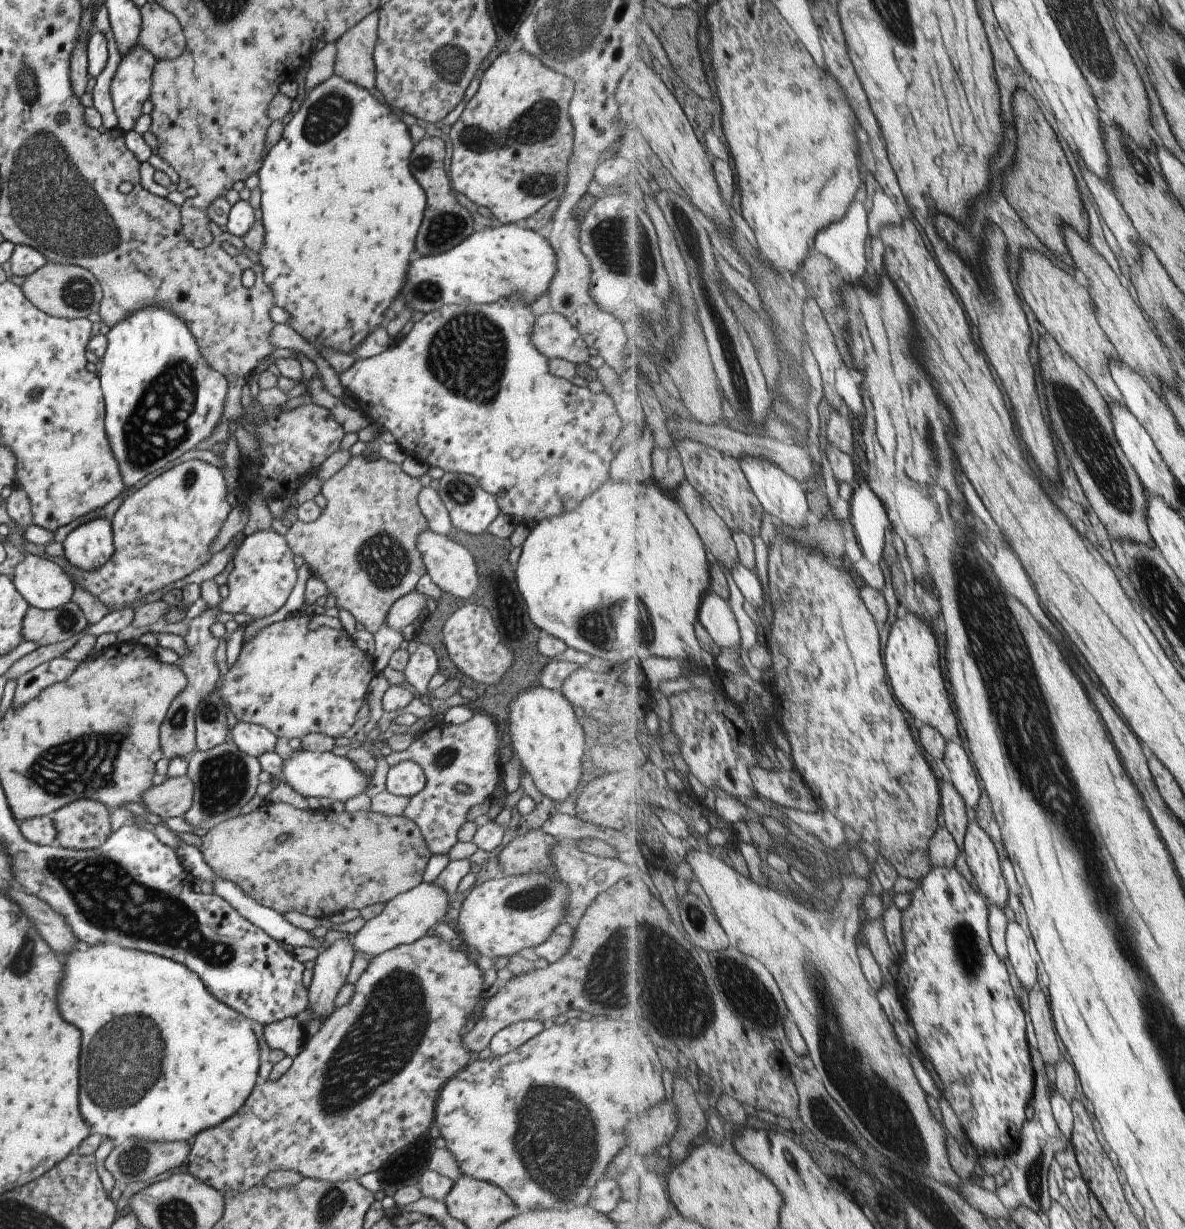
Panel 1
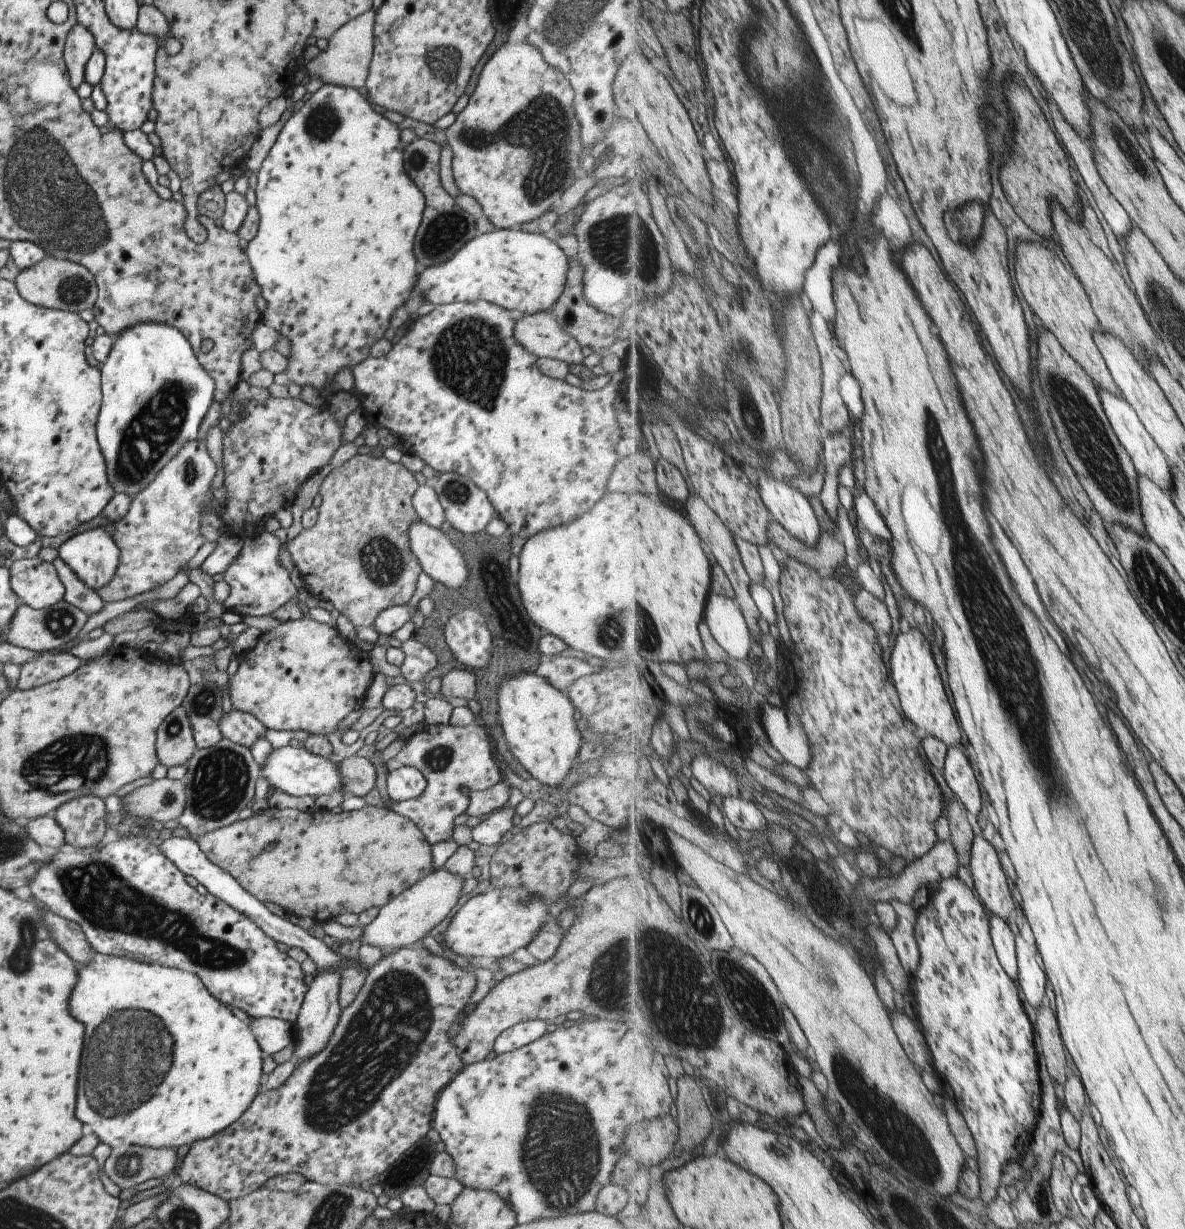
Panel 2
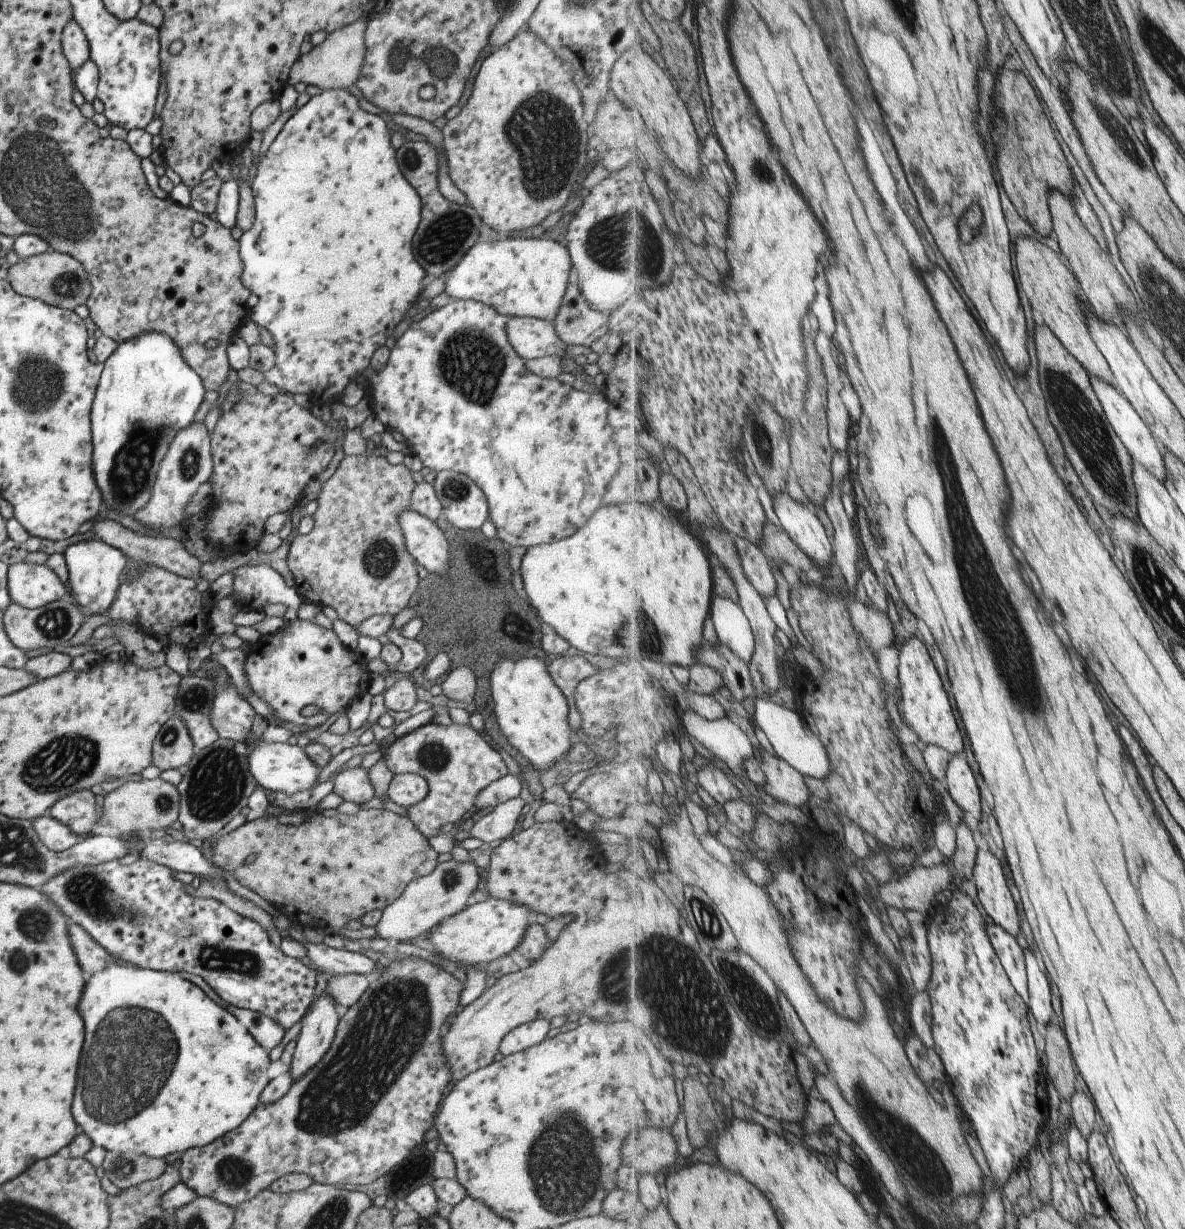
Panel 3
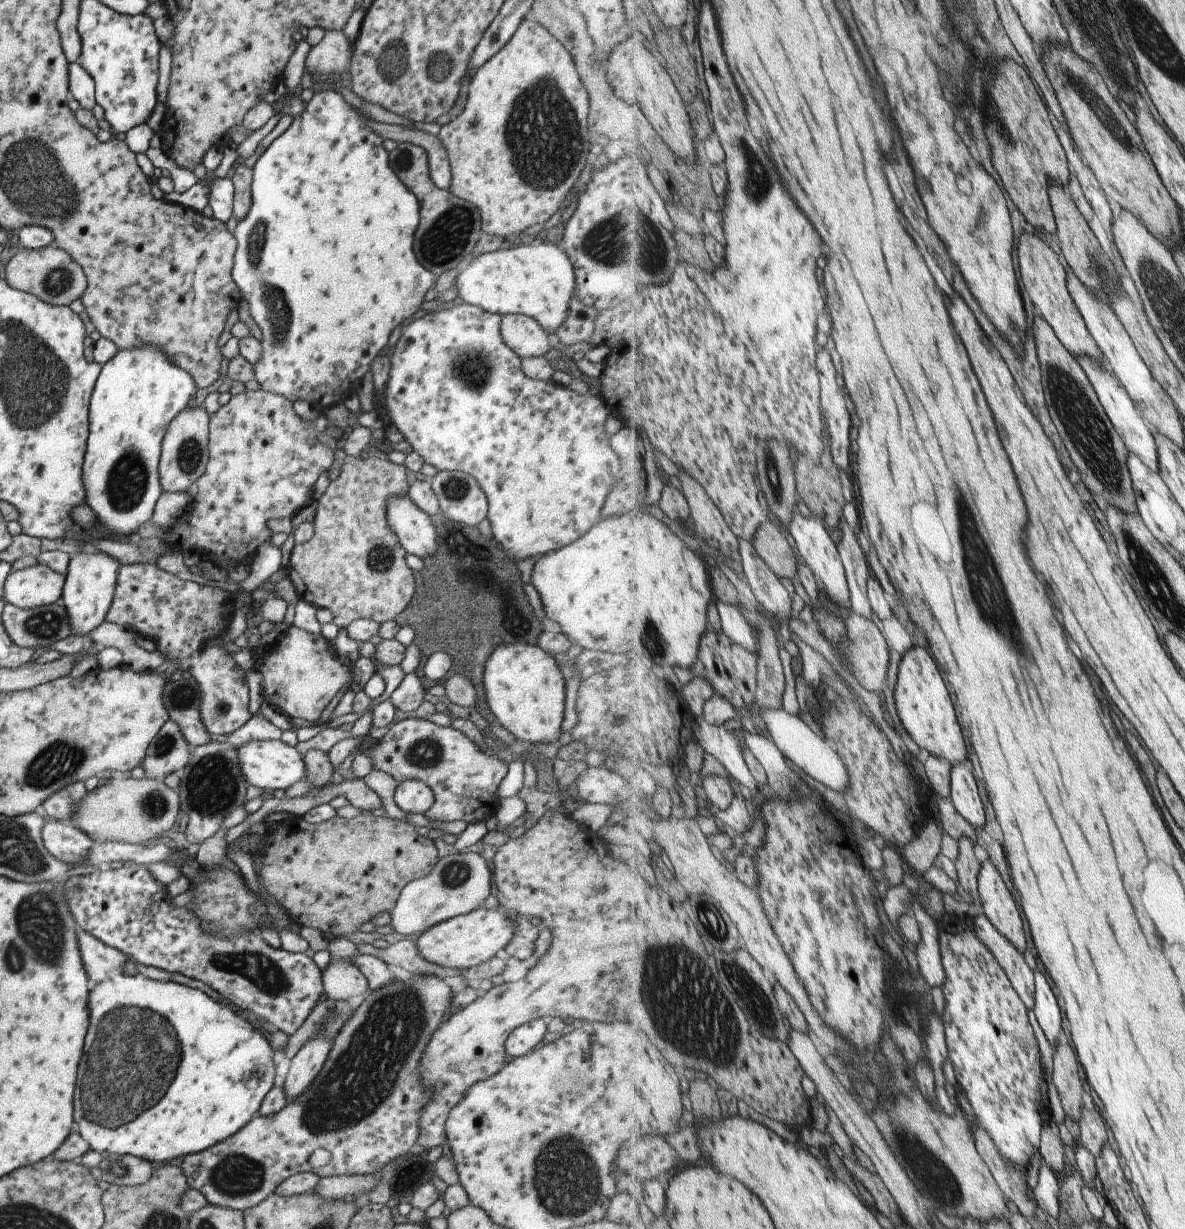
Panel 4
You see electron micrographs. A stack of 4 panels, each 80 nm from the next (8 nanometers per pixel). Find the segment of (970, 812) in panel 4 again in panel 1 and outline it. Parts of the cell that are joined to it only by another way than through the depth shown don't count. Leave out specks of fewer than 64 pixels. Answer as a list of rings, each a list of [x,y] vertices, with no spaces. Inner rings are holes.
[[[959,740],[948,741],[944,762],[947,778],[959,790],[966,806],[972,809],[977,808],[977,804],[981,801],[981,786],[977,780],[975,766]]]

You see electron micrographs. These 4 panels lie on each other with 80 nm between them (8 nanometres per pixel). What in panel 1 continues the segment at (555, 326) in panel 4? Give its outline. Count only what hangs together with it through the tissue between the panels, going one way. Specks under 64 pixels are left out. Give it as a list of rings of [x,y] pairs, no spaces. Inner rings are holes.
[[[521,224],[500,225],[473,232],[465,240],[437,256],[417,258],[409,264],[409,276],[399,298],[414,312],[423,314],[444,305],[496,302],[521,296],[527,304],[547,293],[555,274],[555,252],[547,240]]]

